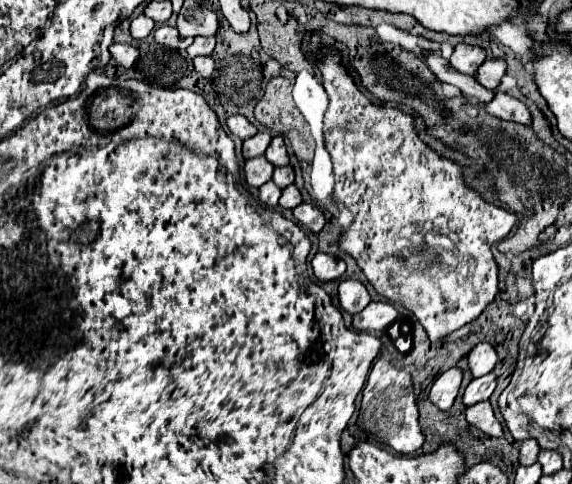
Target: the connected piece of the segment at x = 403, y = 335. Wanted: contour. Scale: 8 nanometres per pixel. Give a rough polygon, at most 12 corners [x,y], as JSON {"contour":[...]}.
{"contour":[[412,326],[388,328],[388,335],[401,353],[413,345]]}

